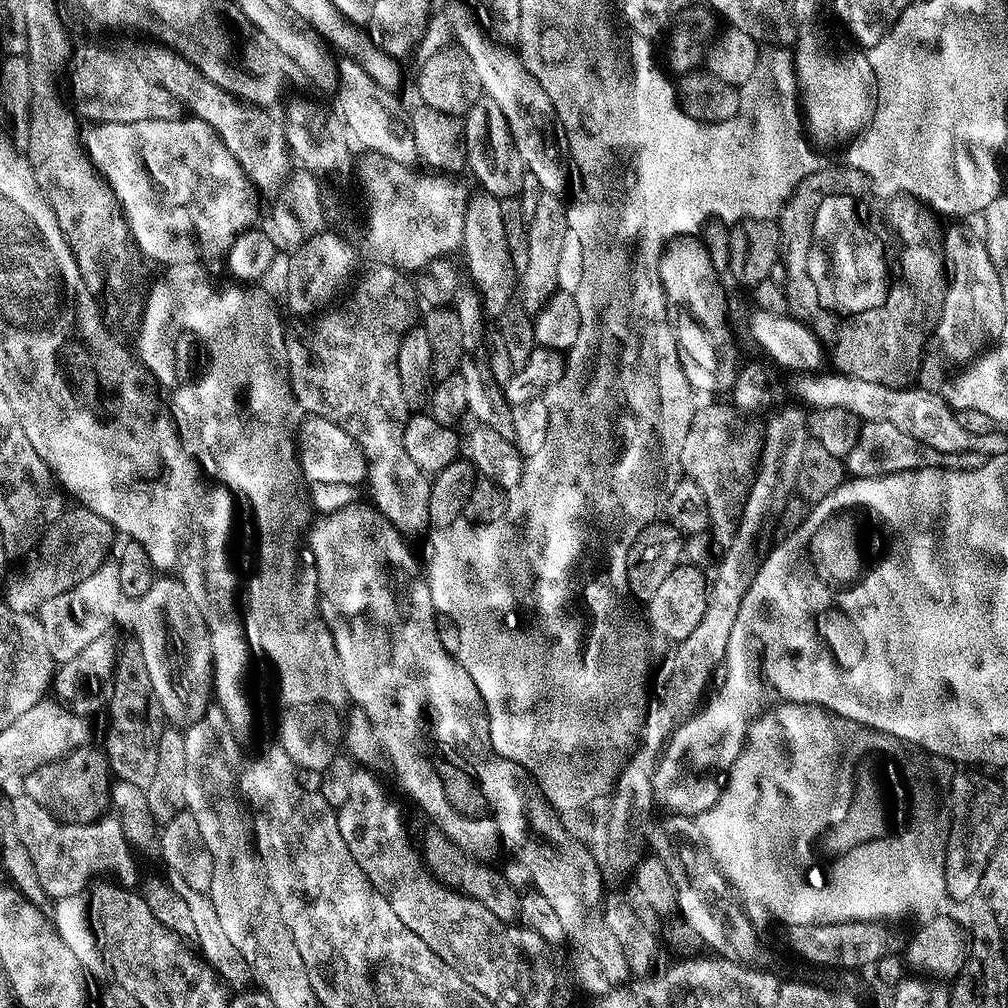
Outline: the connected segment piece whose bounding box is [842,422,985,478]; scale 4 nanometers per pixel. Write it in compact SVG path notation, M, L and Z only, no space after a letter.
M868 422L863 427L855 437L853 448L842 460L847 475L852 478L883 476L889 472L913 472L919 468L949 468L955 472L965 472L982 466L985 461L985 457L977 452L939 452L926 448L914 438L910 438L910 434L889 424L877 426Z

